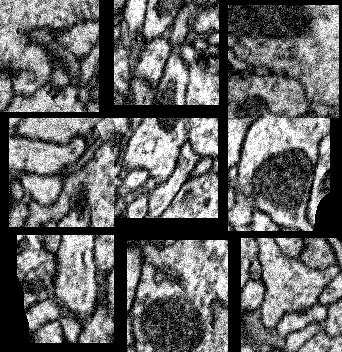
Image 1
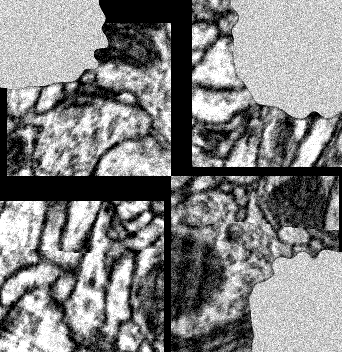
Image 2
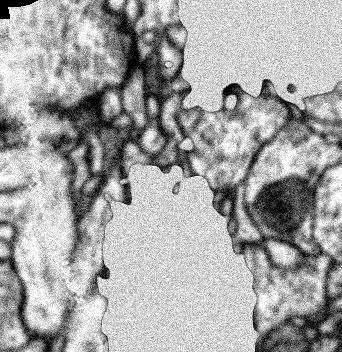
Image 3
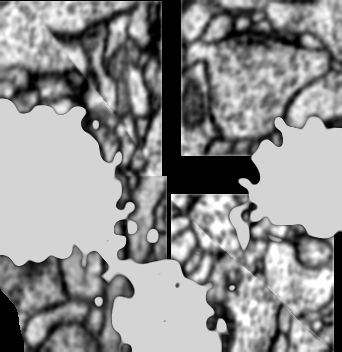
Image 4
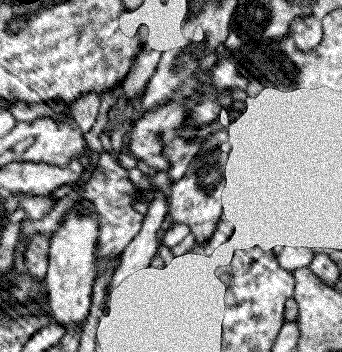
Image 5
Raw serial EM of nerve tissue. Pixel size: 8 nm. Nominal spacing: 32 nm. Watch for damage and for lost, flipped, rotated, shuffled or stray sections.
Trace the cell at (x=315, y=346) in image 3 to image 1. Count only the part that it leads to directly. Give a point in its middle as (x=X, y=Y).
(x=339, y=321)

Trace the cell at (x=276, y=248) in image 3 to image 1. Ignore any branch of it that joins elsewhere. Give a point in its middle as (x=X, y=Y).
(x=317, y=255)

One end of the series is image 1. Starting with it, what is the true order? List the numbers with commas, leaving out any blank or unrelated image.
1, 5, 2, 4, 3

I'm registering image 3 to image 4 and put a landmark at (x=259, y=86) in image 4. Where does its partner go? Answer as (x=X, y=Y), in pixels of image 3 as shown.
(x=230, y=138)

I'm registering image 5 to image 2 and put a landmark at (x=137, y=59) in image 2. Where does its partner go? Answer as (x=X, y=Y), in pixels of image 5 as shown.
(x=276, y=77)

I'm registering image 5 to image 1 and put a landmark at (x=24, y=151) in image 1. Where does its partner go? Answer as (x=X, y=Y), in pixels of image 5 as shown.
(x=30, y=172)

